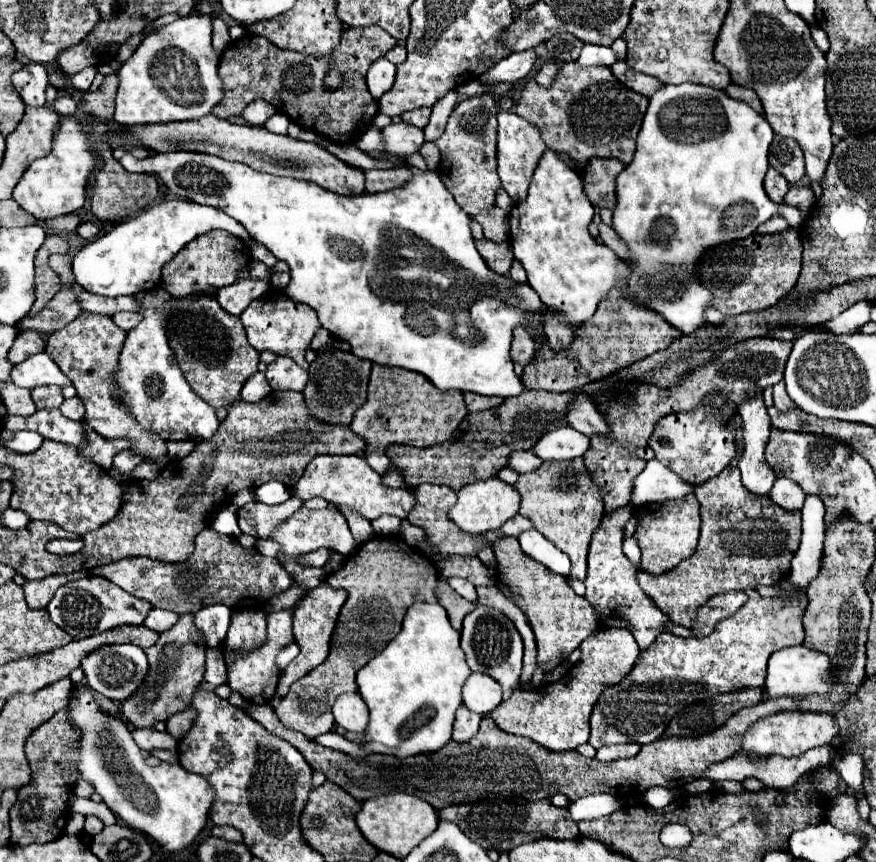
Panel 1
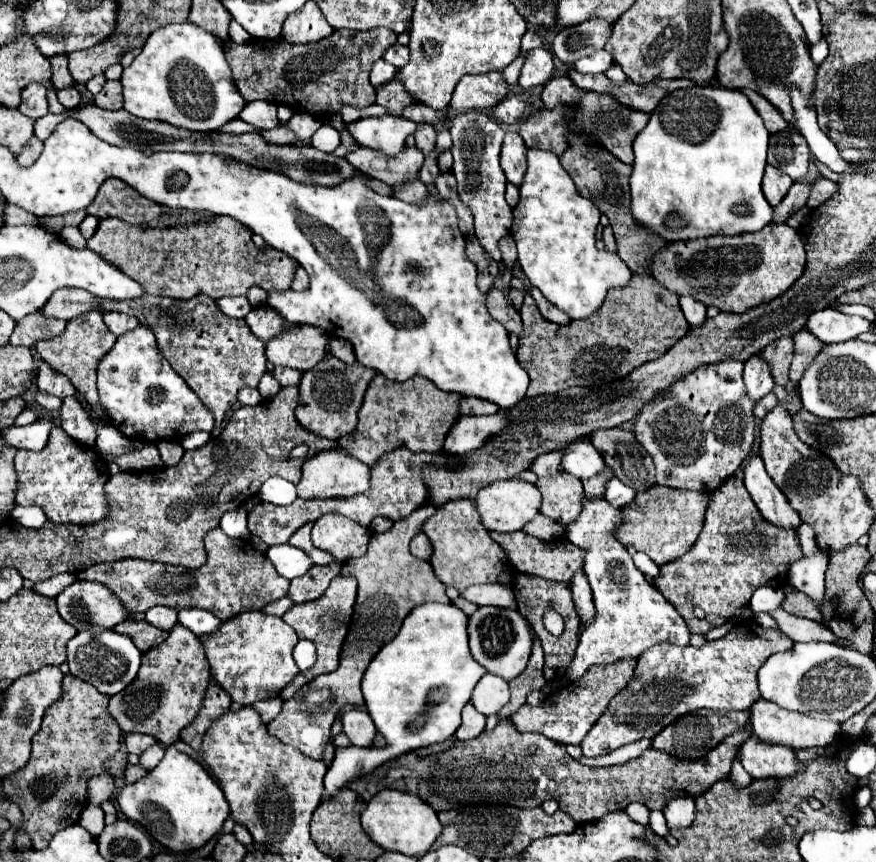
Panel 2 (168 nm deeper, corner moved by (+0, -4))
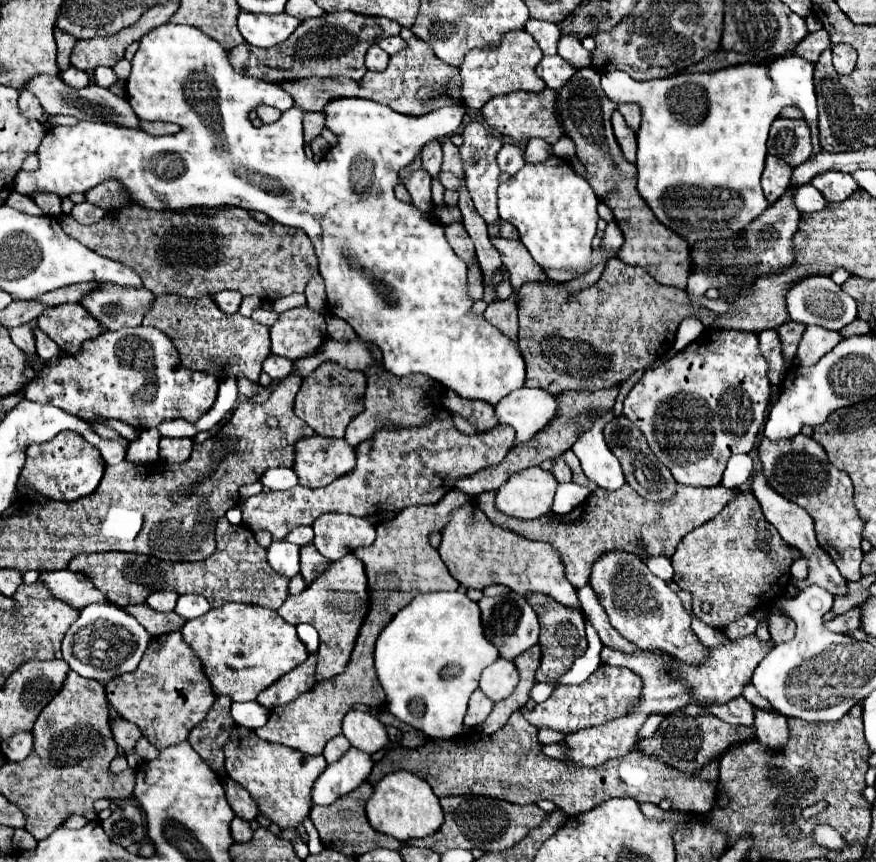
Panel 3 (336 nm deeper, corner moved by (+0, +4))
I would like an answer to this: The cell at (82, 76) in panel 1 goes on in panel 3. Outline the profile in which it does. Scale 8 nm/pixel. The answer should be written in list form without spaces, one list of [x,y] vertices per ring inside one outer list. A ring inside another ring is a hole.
[[[97,67],[95,69],[95,83],[99,83],[101,87],[111,87],[117,83],[117,75],[111,67]]]

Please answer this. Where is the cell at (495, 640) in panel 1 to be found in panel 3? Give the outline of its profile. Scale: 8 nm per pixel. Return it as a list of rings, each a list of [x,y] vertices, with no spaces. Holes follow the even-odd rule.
[[[507,593],[507,595],[501,595],[501,597],[483,597],[479,601],[479,607],[481,607],[485,635],[489,637],[489,641],[493,641],[497,645],[503,659],[513,661],[513,657],[517,657],[519,653],[527,651],[529,647],[533,647],[537,643],[537,639],[539,639],[537,613],[525,601],[523,595]]]

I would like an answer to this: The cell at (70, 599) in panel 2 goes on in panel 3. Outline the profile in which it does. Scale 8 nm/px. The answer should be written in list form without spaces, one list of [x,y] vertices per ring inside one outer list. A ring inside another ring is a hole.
[[[69,569],[43,571],[39,575],[39,581],[47,585],[53,597],[65,601],[75,609],[83,609],[89,603],[107,603],[103,593],[97,593],[97,589],[91,585],[91,579]]]

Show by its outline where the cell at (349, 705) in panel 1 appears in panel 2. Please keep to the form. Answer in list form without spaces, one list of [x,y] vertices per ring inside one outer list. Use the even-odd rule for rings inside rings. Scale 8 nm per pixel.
[[[353,707],[351,711],[341,713],[341,723],[343,723],[343,733],[357,747],[369,747],[377,733],[373,719],[363,707]]]

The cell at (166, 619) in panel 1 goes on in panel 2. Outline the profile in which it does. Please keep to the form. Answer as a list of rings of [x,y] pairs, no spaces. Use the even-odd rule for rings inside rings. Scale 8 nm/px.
[[[151,607],[145,613],[145,621],[163,629],[163,631],[167,631],[177,623],[177,611],[169,609],[169,607]]]

